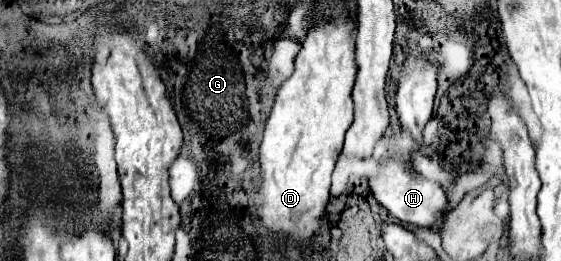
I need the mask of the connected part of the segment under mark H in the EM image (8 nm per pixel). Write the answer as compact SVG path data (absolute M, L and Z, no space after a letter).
M387 160L379 168L379 180L371 188L373 196L377 198L379 204L383 204L391 216L397 216L403 222L409 222L413 226L433 226L449 208L447 196L443 188L421 174L411 172L405 164L397 164L393 160Z

